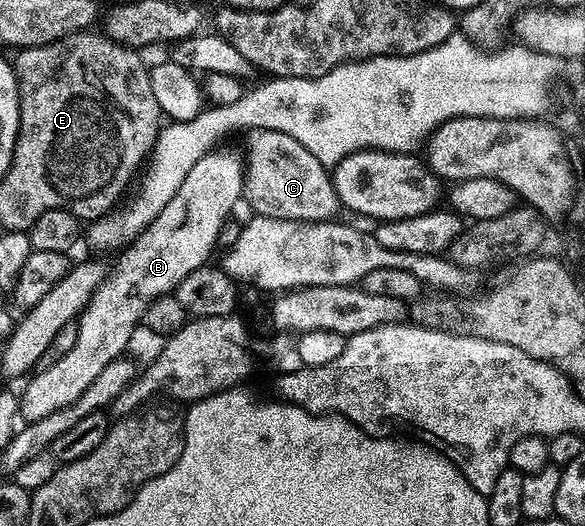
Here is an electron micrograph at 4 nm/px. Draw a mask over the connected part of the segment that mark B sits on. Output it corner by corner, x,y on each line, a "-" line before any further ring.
220,151
208,152
190,166
190,174
186,174
174,198
116,256
116,269
105,275
78,317
74,346
59,353
53,364
45,363
31,377
33,380
25,386
24,393
19,393
21,421
46,418
46,414
54,414
54,410
70,406
70,402
74,402
74,398
78,398
78,394
82,394
82,390
86,390
86,386
90,386
90,382
94,382
110,362
127,353
124,351
132,340
132,331
143,321
147,308
159,296
175,293
186,274
209,263
208,255
217,251
216,239
223,223
233,215
232,207
241,203
244,194
241,159

